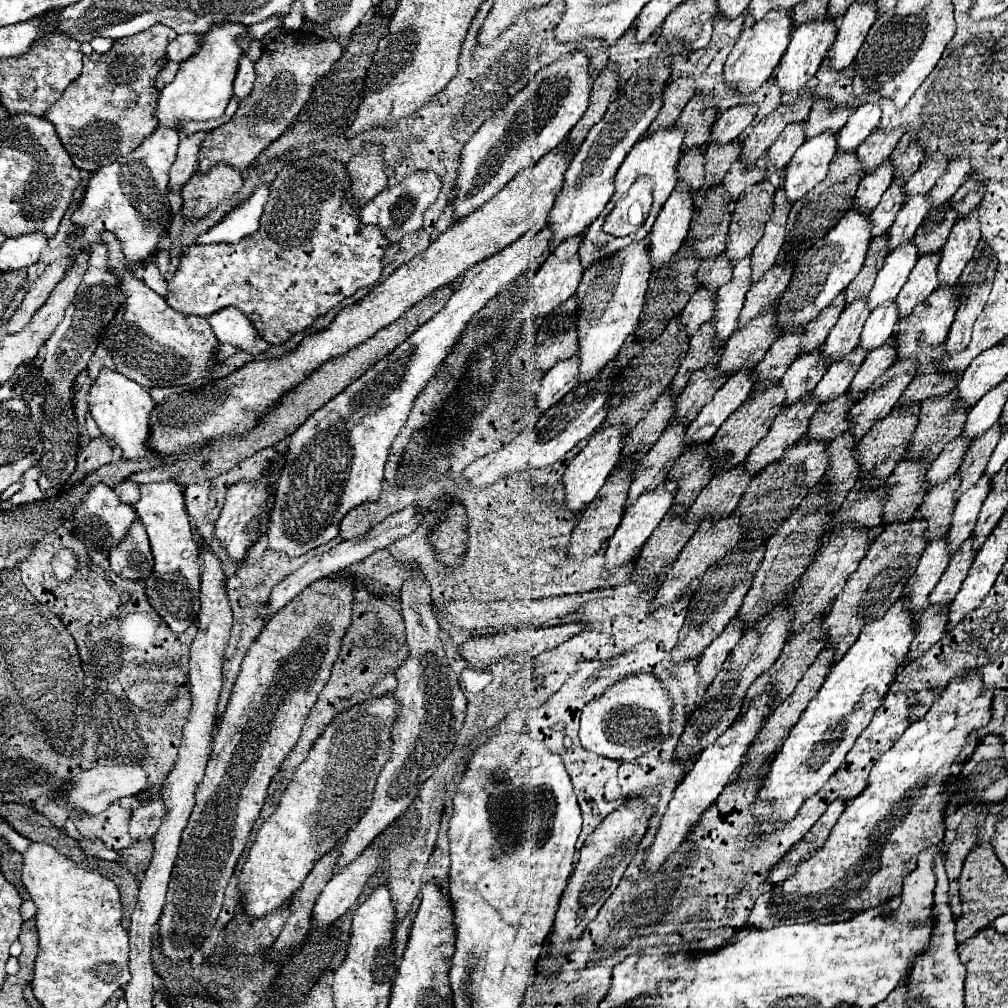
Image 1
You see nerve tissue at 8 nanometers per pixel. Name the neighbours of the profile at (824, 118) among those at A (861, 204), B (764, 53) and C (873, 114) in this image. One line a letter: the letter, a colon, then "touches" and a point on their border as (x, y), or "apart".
A: apart
B: apart
C: touches (846, 122)

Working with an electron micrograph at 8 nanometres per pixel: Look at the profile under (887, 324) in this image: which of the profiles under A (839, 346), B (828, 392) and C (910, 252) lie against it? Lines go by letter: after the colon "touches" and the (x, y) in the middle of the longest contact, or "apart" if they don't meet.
A: touches (861, 330)
B: touches (861, 351)
C: touches (881, 305)

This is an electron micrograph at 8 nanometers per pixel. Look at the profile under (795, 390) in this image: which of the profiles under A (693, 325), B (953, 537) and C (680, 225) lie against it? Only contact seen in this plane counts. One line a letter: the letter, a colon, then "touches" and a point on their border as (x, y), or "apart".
A: apart
B: apart
C: apart

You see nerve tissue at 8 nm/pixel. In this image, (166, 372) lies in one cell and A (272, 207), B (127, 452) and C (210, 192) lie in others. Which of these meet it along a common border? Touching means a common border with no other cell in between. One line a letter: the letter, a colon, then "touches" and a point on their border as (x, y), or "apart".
A: touches (180, 311)
B: touches (124, 375)
C: apart

